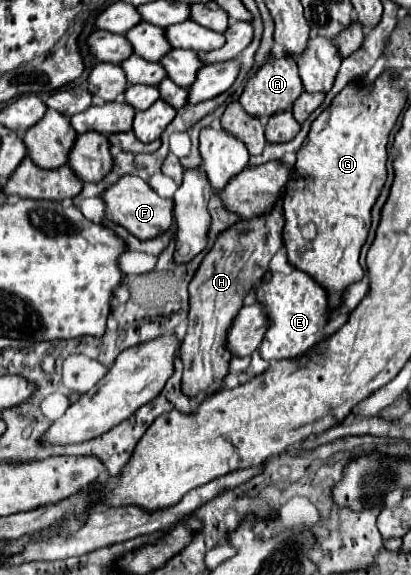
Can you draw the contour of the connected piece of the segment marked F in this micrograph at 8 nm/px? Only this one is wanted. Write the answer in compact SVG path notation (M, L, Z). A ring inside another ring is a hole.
M135 174L121 176L115 184L111 184L107 190L101 192L101 200L105 202L105 220L111 220L125 230L129 230L135 238L147 240L161 232L165 232L171 226L173 220L173 200L157 196L149 184Z

